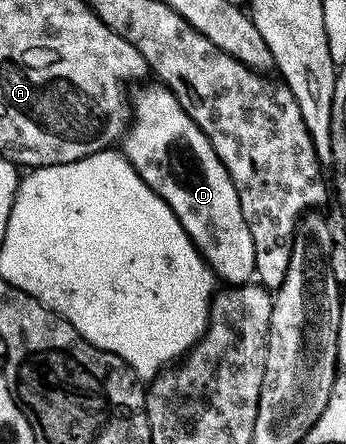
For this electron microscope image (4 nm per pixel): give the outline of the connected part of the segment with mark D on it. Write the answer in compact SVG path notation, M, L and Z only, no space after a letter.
M153 83L135 96L133 93L132 119L121 151L144 183L168 202L215 277L230 286L245 284L254 276L256 254L248 222L244 222L240 210L240 198L236 198L236 186L232 186L232 178L204 130L192 122L169 88Z

